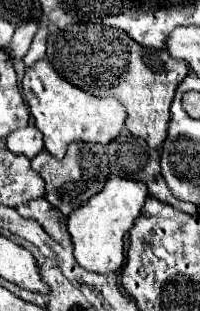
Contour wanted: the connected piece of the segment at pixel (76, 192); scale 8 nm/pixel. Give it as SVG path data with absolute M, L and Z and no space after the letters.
M77 141L71 143L67 149L67 155L59 161L53 155L47 155L47 151L41 151L33 161L31 167L45 179L47 183L47 201L57 207L63 215L71 215L77 207L81 207L85 201L89 201L93 195L97 195L107 179L109 179L109 165L107 165L107 151L103 145L97 143L85 143Z

